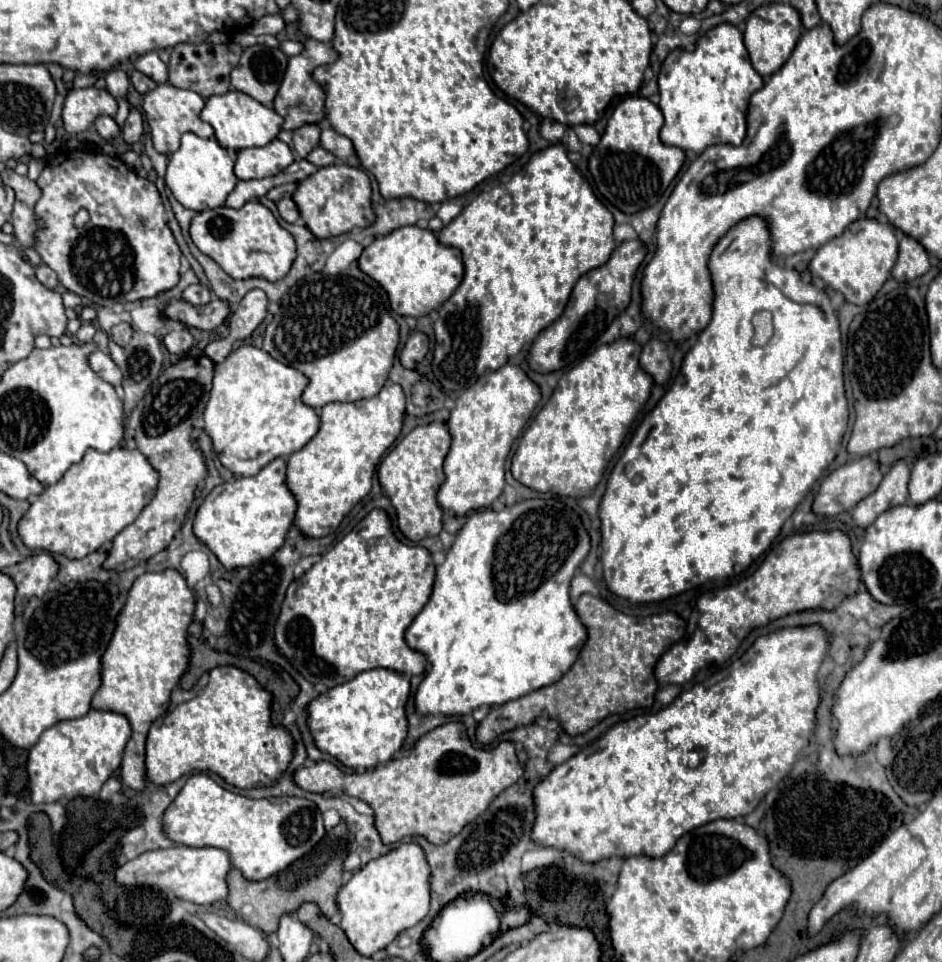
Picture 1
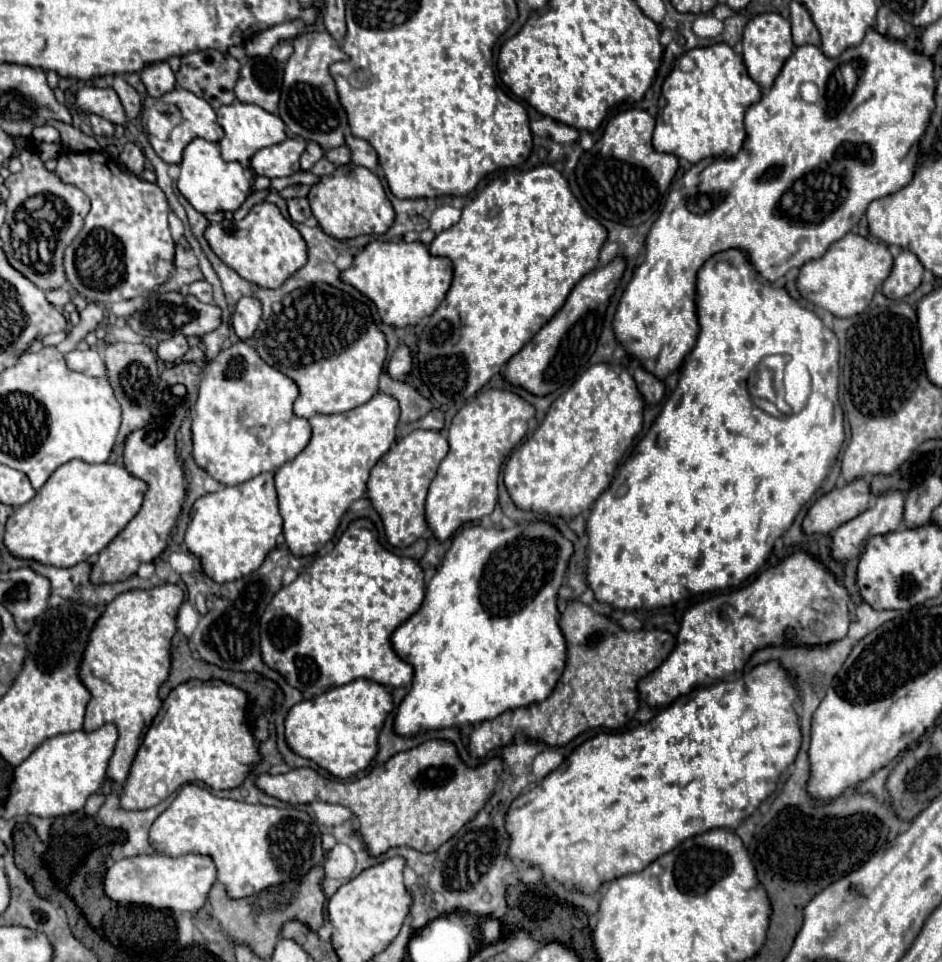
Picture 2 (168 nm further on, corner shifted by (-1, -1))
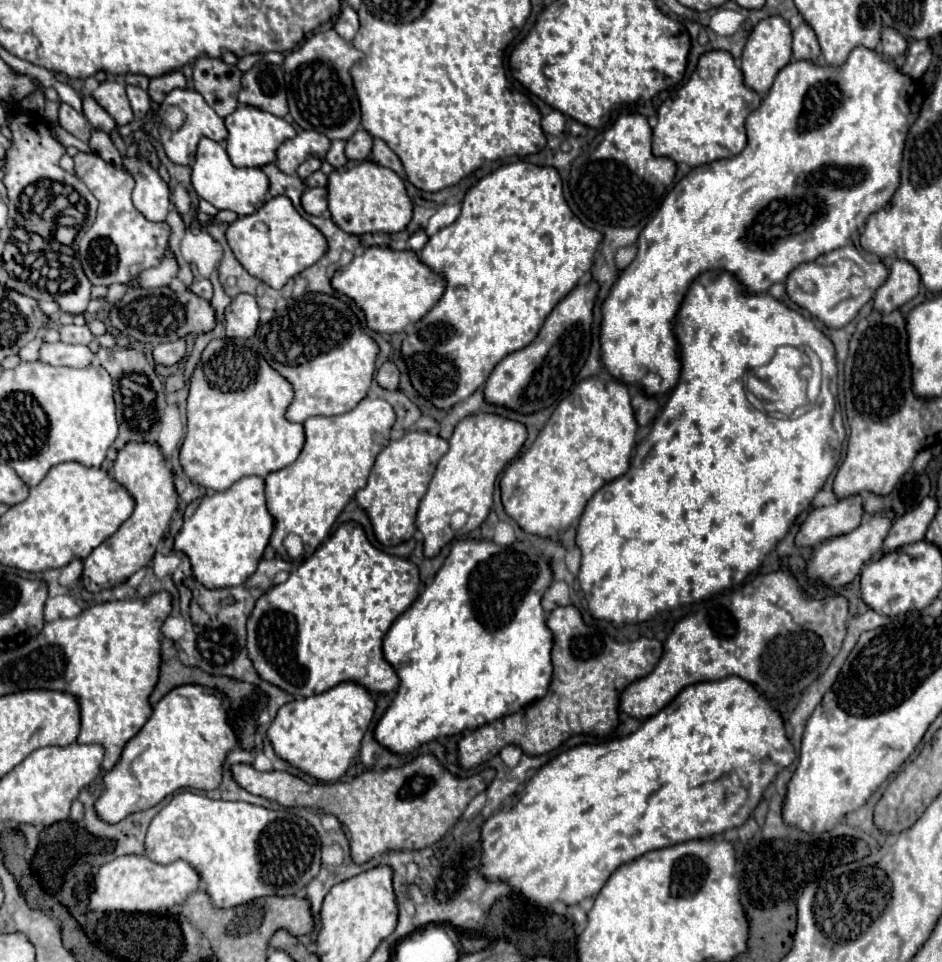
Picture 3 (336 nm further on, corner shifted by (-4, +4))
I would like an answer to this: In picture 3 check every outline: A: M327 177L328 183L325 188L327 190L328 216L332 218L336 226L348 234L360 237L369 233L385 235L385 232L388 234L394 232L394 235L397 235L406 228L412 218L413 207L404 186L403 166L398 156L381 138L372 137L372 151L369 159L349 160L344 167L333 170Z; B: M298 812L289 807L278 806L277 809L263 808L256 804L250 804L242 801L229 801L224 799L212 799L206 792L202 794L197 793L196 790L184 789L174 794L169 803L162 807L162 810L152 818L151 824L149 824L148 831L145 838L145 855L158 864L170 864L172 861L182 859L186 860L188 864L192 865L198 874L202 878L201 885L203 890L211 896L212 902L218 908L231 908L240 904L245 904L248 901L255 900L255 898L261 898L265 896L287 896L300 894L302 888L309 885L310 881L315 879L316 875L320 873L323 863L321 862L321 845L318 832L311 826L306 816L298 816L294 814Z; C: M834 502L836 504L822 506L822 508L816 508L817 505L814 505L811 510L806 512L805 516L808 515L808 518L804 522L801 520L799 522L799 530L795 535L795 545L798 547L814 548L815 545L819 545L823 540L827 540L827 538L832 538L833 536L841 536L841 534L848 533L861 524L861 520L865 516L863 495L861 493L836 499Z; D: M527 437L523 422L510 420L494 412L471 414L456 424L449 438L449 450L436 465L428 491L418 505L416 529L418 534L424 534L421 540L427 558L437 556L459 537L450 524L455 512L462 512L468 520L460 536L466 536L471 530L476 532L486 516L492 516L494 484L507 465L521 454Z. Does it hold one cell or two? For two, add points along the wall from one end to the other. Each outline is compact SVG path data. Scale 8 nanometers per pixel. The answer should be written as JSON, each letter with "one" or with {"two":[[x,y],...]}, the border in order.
{"A":{"two":[[368,160],[389,167],[403,180]]},"B":"one","C":"one","D":"one"}

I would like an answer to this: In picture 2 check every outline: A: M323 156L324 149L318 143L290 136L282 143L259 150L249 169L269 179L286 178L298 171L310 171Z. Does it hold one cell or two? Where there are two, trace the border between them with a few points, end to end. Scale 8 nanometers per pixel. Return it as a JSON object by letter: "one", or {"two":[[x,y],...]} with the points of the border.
{"A":{"two":[[308,142],[299,157],[300,170]]}}

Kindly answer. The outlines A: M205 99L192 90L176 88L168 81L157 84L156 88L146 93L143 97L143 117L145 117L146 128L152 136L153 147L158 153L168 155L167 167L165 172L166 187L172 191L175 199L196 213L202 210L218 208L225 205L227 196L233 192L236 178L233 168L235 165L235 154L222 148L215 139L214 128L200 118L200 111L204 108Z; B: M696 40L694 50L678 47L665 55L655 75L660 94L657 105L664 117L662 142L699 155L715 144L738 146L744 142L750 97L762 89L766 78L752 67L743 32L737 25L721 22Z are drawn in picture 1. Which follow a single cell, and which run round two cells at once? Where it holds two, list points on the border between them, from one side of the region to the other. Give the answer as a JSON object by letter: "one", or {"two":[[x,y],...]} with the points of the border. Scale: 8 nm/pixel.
{"A":{"two":[[214,137],[201,137],[191,131],[186,131],[180,137],[178,146],[168,155]]},"B":"one"}

